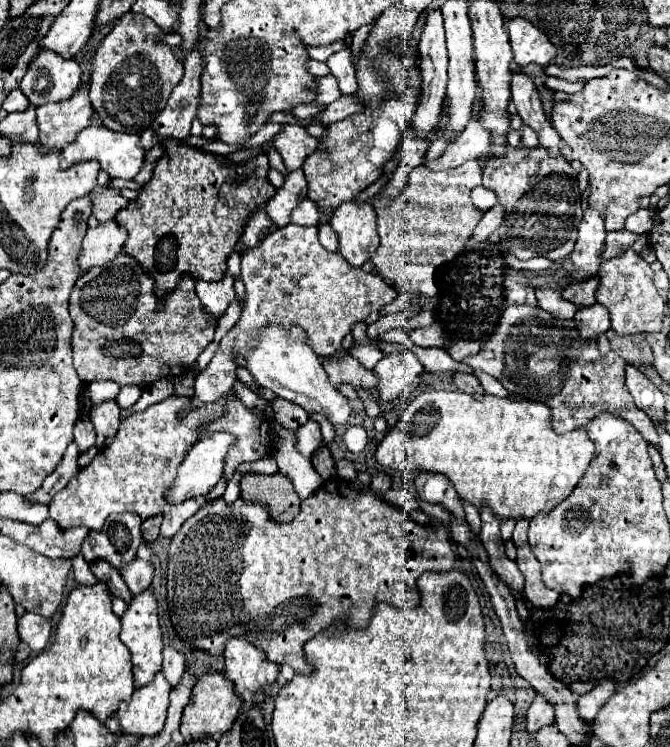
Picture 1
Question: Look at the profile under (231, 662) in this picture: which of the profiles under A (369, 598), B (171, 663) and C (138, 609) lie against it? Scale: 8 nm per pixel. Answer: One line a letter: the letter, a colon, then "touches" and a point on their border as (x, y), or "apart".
A: touches (255, 646)
B: apart
C: apart

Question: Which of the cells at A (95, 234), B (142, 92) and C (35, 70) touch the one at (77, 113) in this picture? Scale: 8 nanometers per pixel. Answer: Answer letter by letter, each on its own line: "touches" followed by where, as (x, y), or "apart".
A: apart
B: touches (89, 98)
C: touches (60, 100)

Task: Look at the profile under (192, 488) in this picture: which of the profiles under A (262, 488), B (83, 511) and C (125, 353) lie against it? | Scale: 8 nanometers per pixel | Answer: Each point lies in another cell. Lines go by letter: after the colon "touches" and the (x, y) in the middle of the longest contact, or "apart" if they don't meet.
A: apart
B: touches (176, 473)
C: apart

